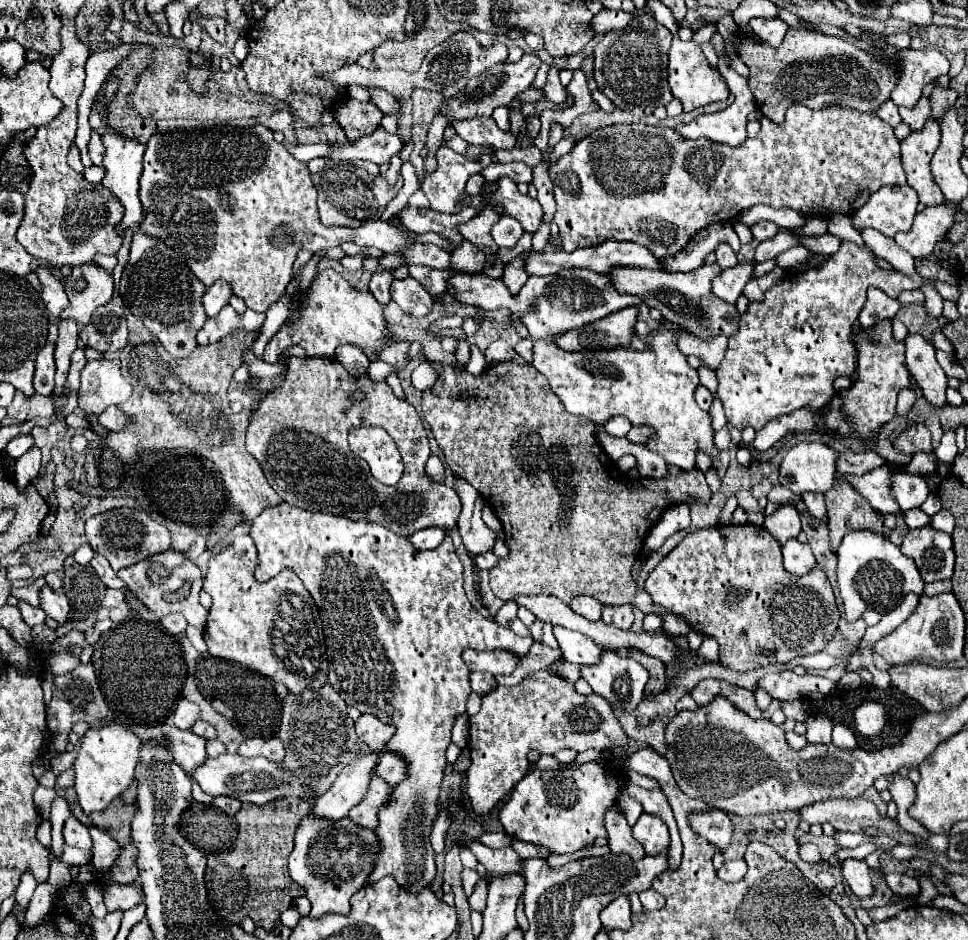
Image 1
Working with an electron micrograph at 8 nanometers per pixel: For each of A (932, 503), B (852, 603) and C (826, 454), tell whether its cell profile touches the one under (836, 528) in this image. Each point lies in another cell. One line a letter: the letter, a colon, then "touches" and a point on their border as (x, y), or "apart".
A: apart
B: touches (861, 529)
C: touches (832, 486)

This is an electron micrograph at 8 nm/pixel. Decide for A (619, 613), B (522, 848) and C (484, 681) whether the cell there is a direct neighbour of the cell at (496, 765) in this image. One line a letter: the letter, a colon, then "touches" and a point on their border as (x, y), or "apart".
A: apart
B: apart
C: touches (490, 692)

